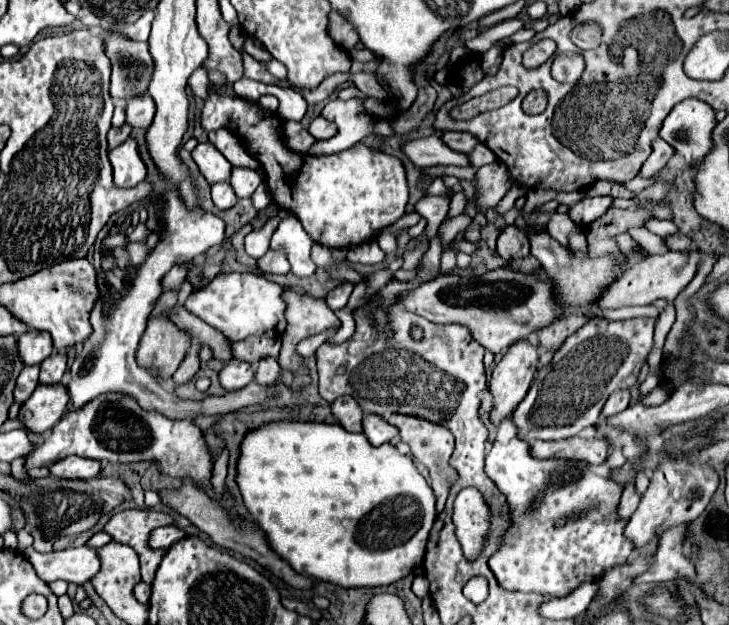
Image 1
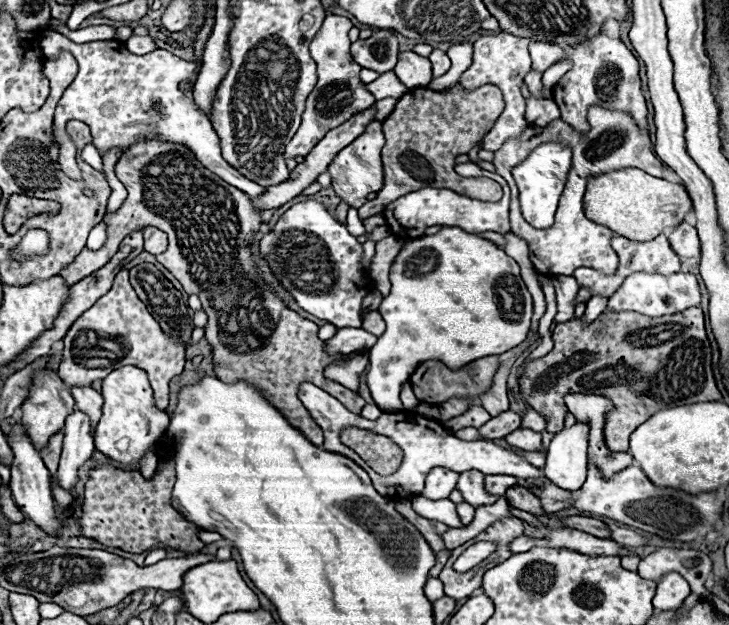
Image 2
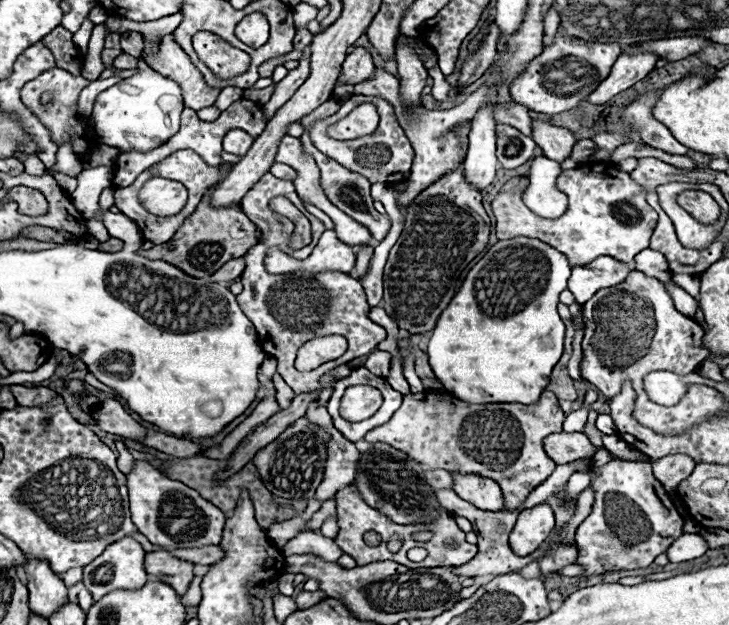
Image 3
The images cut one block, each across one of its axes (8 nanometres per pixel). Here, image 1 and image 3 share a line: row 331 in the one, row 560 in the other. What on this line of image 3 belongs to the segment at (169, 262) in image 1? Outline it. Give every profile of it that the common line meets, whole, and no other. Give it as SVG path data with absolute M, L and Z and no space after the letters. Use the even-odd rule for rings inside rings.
M126 536L124 540L110 544L96 560L92 560L88 566L84 566L84 584L90 590L90 594L94 596L94 600L100 600L102 596L106 596L112 590L138 590L138 588L142 588L148 580L146 570L144 570L144 556L146 556L146 552L142 550L142 546L134 538ZM98 572L102 576L100 580L106 580L106 582L100 582L96 578Z

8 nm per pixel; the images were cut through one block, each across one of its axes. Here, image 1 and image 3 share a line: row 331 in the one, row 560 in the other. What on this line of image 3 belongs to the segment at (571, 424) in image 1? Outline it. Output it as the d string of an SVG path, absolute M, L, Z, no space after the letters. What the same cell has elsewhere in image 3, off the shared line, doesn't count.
M614 458L602 468L590 468L586 472L594 472L596 478L590 480L590 488L594 490L592 512L576 532L578 564L586 568L584 576L646 568L658 554L668 550L672 540L682 536L684 520L670 498L664 504L656 494L656 488L662 488L662 484L654 478L650 462Z

